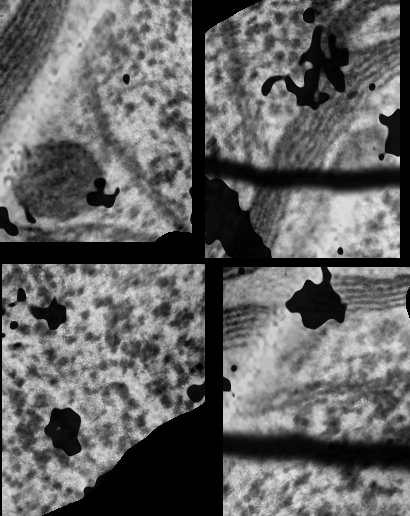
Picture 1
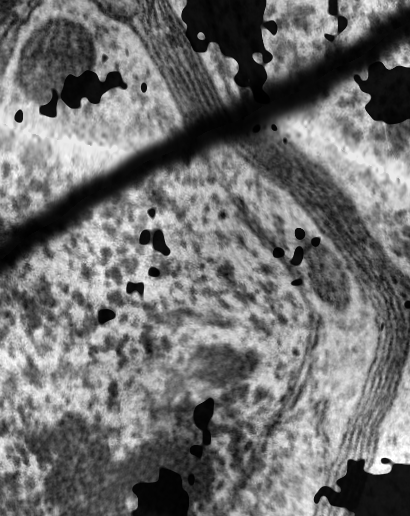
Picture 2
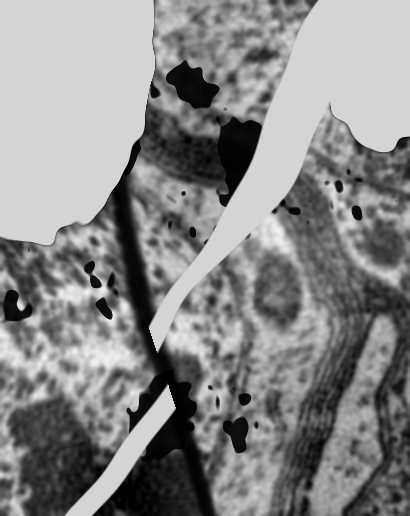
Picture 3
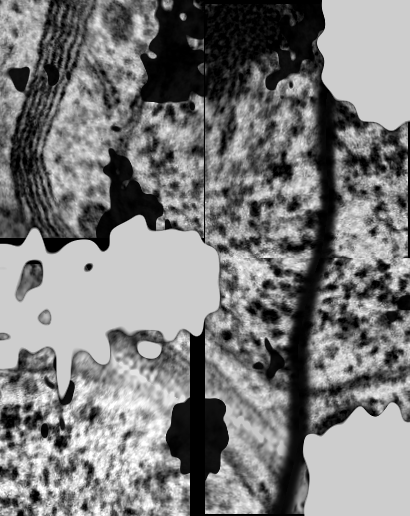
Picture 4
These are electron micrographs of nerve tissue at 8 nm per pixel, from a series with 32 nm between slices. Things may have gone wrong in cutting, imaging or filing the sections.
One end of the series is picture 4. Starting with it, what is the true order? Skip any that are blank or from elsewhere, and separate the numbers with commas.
4, 1, 2, 3

